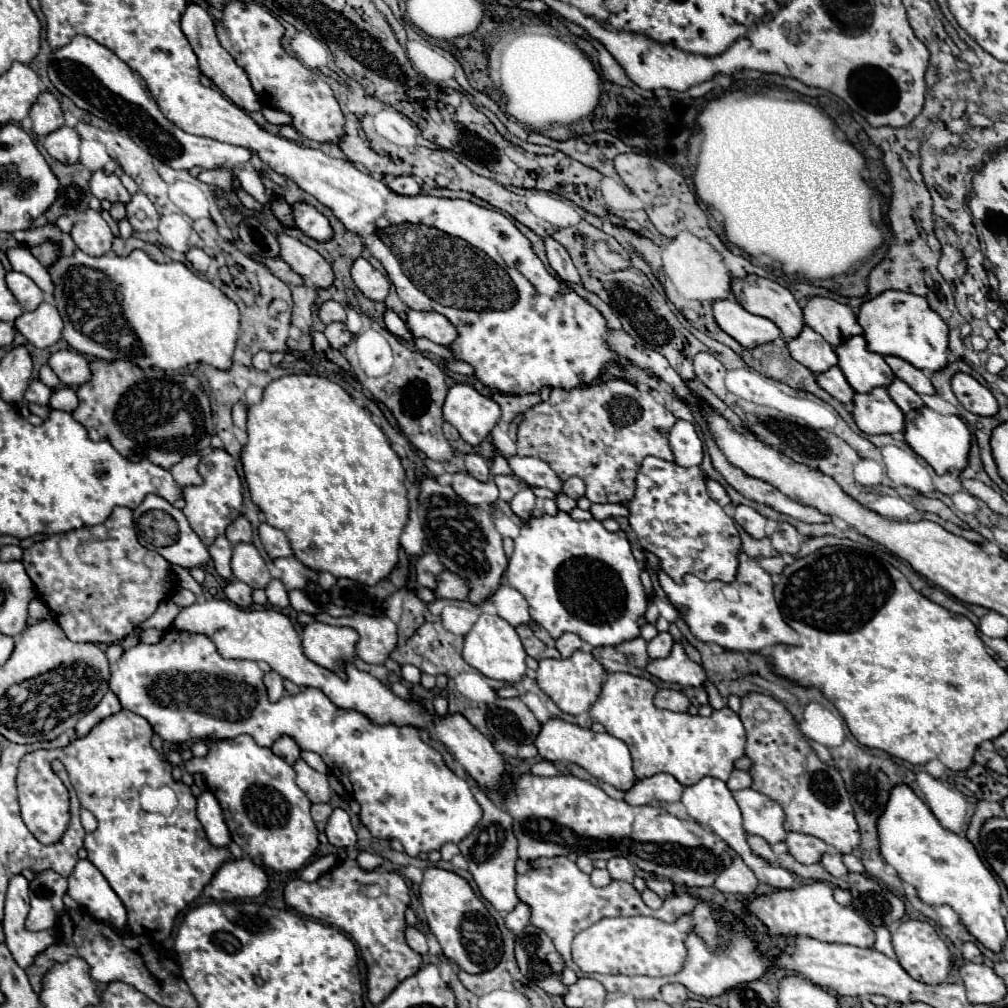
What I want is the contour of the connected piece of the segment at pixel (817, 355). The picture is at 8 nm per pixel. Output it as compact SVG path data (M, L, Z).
M805 326L803 332L795 340L791 340L787 346L789 346L791 356L799 364L809 368L813 374L823 374L825 370L829 370L831 366L837 364L835 350L829 348L825 338L821 338L809 326Z

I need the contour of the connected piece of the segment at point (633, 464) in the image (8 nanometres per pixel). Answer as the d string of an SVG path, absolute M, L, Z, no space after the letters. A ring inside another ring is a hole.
M625 380L579 386L569 392L553 388L547 402L523 414L517 456L535 456L547 462L563 482L579 476L587 486L589 502L627 504L635 494L635 476L645 456L673 462L667 436L675 420L649 392Z

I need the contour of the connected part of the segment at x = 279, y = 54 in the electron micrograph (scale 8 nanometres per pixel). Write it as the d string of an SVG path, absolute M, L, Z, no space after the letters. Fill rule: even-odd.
M227 2L223 6L223 18L215 22L215 32L221 46L245 70L255 94L265 106L289 114L291 126L305 138L339 144L345 136L345 118L333 90L317 72L305 68L285 52L281 46L285 28L273 14L257 2Z

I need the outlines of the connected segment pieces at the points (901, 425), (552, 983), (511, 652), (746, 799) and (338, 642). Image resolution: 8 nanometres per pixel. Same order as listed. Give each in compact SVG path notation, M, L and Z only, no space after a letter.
M875 388L869 394L855 394L853 418L859 430L869 436L897 434L905 430L905 414L885 388Z
M527 926L515 938L515 960L521 974L547 994L563 996L567 992L567 986L561 982L565 962L553 942L539 928Z
M481 614L479 620L473 624L471 632L465 636L465 646L463 646L463 660L479 670L483 676L493 678L493 680L505 680L505 682L519 682L525 672L527 672L527 664L525 664L525 650L523 644L515 632L515 628L505 622L501 616L497 614Z
M753 788L733 792L733 798L743 814L743 830L765 838L769 844L777 844L785 838L783 808L771 798L759 794Z
M311 622L303 628L303 652L315 664L335 672L345 680L345 662L355 658L355 644L359 634L353 628L329 626L321 622Z

